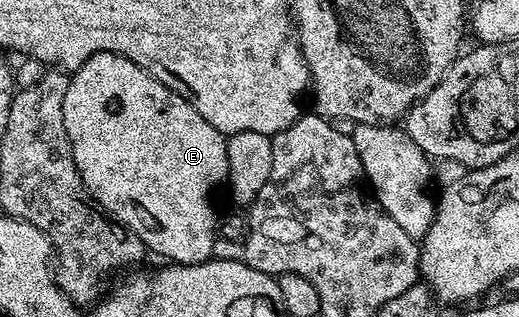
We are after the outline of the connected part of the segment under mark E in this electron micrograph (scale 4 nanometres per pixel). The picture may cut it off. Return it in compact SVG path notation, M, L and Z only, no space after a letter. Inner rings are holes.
M102 52L90 56L90 60L69 77L62 116L74 164L93 202L105 214L134 232L151 253L153 250L161 254L164 257L161 259L169 263L185 266L213 257L218 213L212 207L212 197L228 177L228 144L196 116L196 111L179 94L159 85L157 79L138 68L138 64L117 54Z

